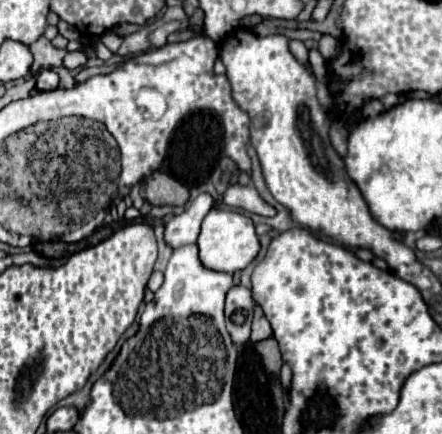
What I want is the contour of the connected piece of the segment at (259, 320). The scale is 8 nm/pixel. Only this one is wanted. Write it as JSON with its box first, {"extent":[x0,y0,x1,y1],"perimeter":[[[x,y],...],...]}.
{"extent":[250,305,272,343],"perimeter":[[[256,305],[254,307],[254,323],[252,323],[252,337],[250,337],[250,341],[256,343],[256,341],[268,339],[268,337],[272,337],[272,327],[270,327],[268,319],[264,317],[262,309]]]}

